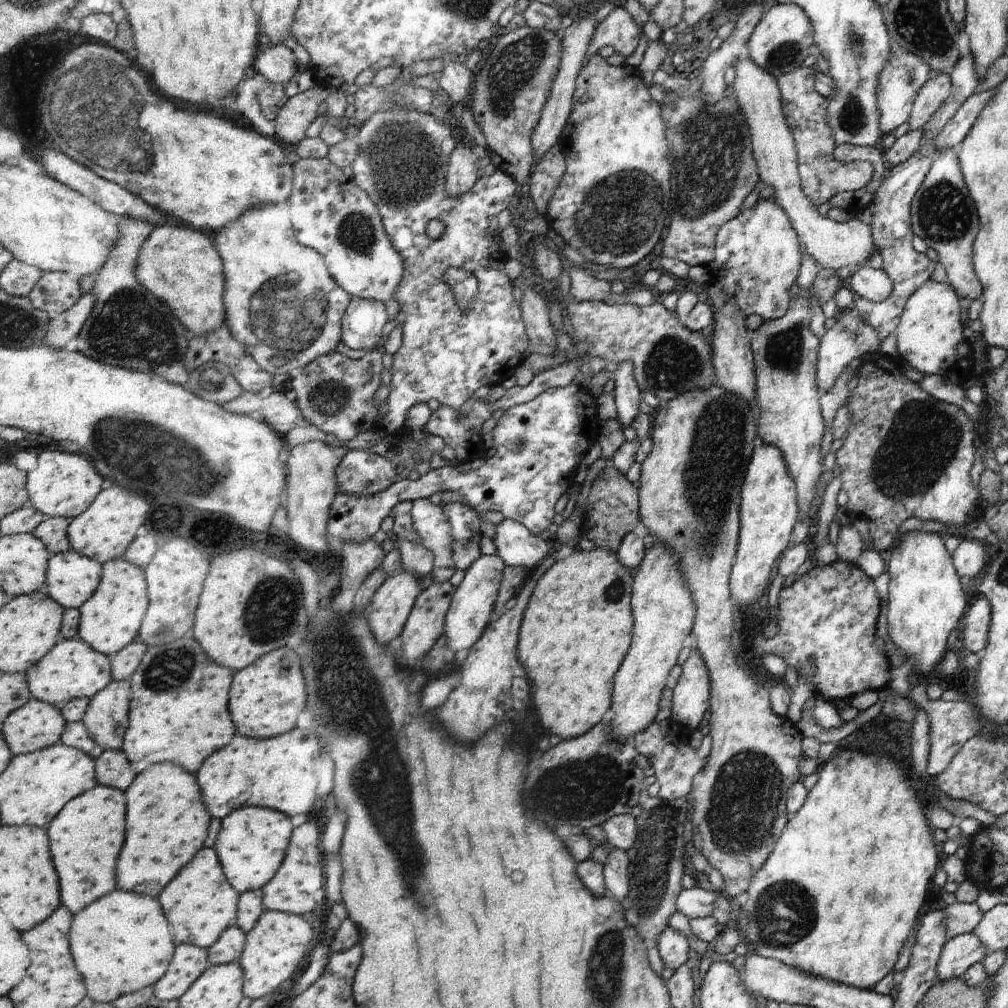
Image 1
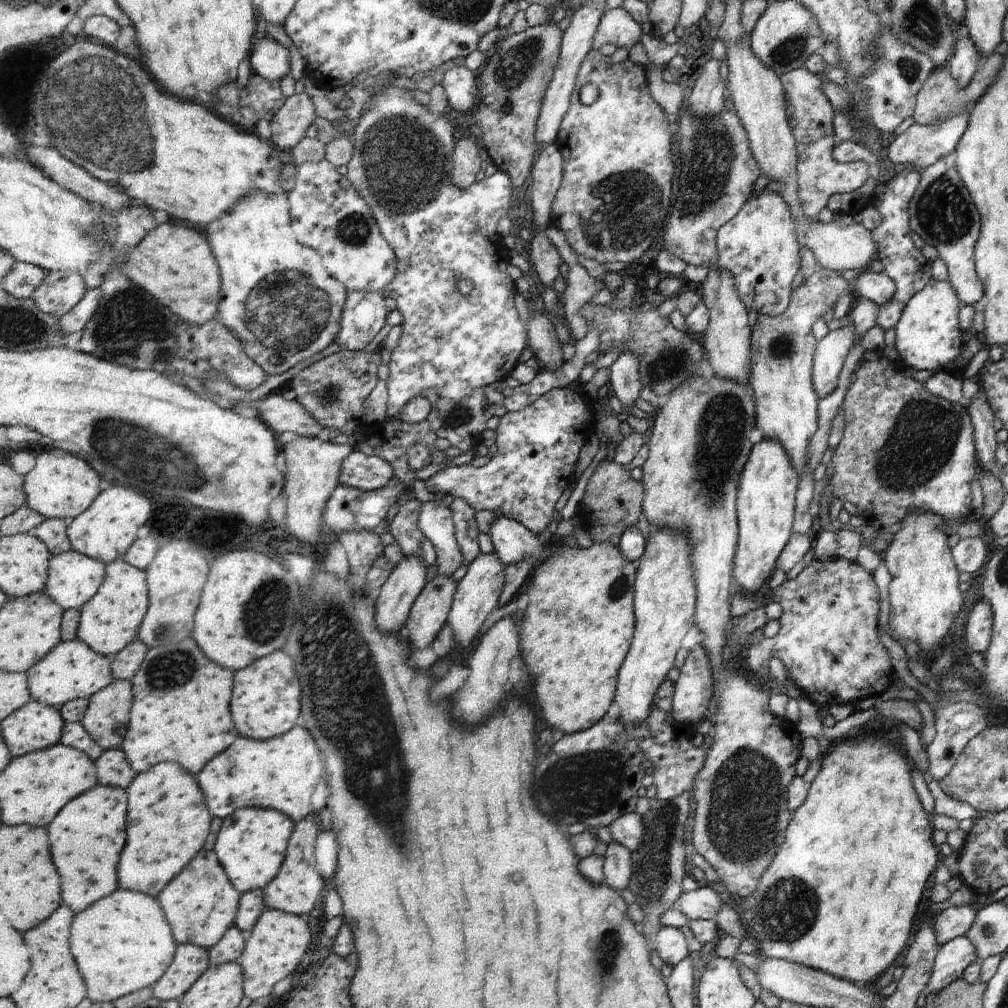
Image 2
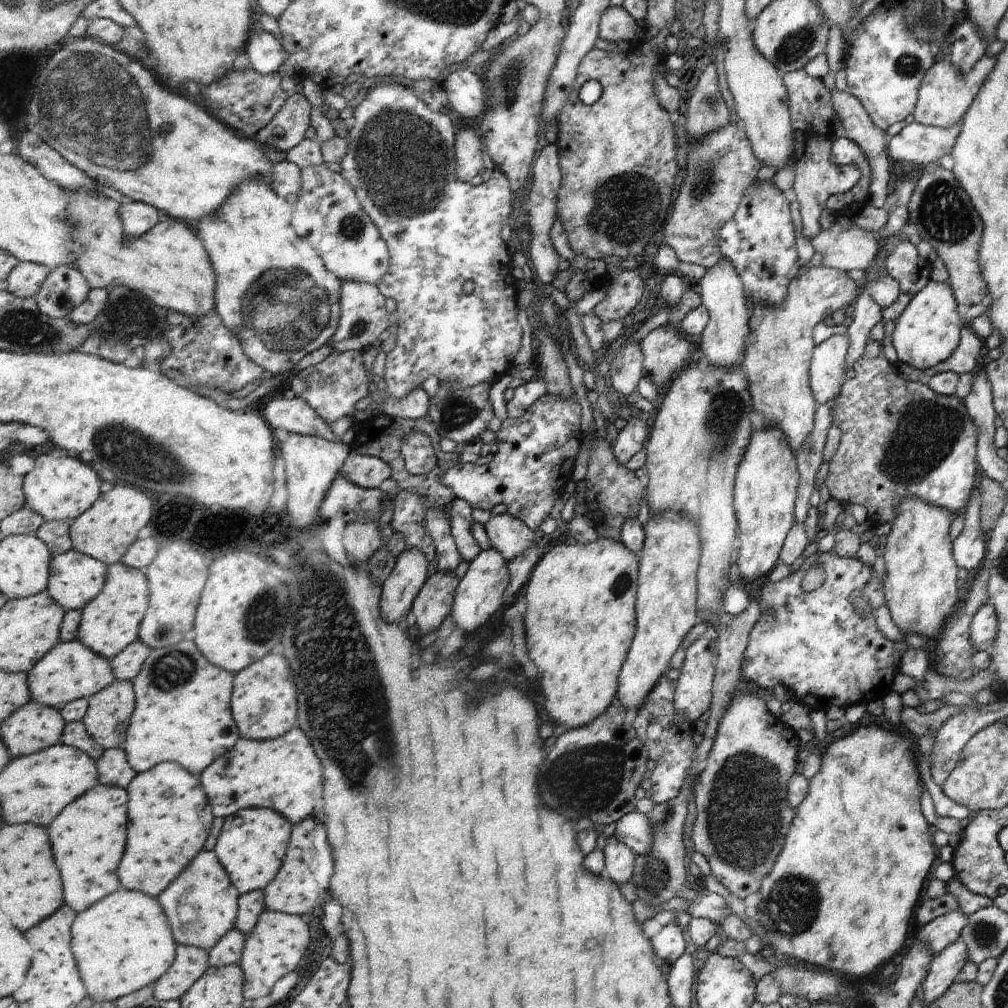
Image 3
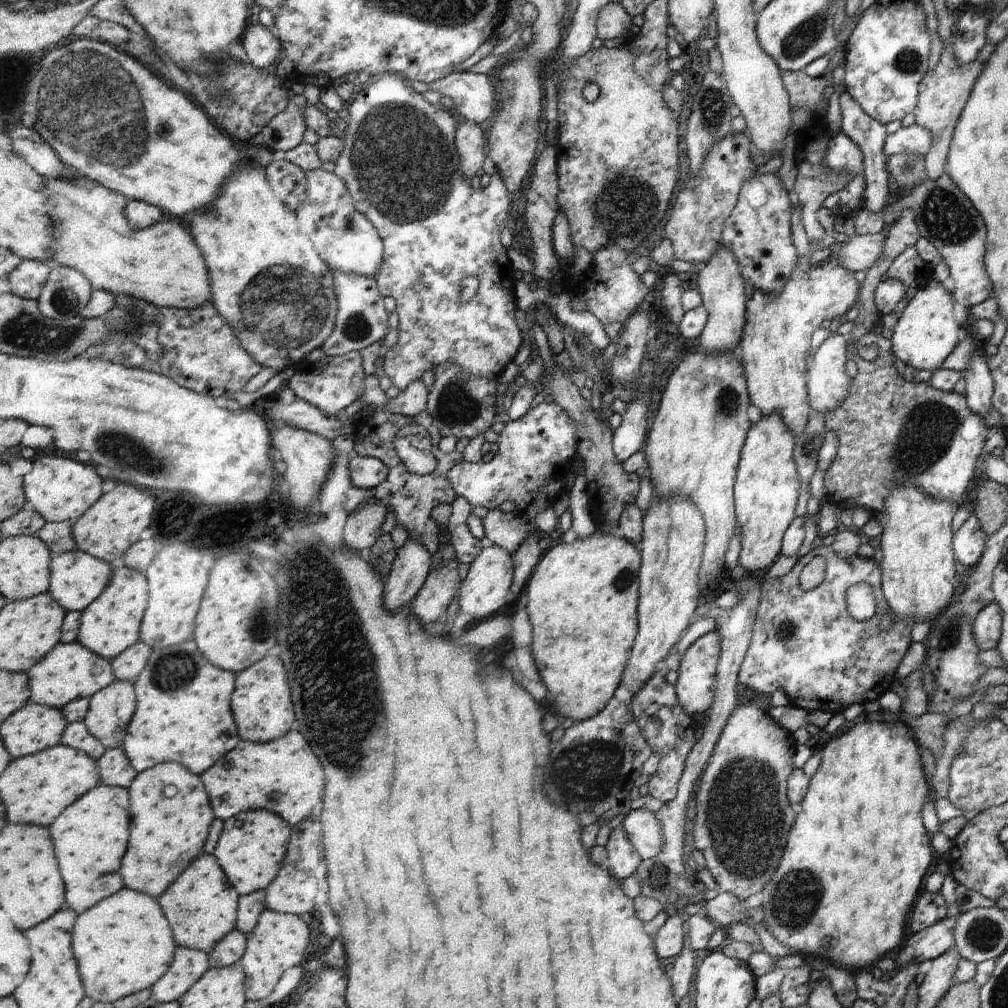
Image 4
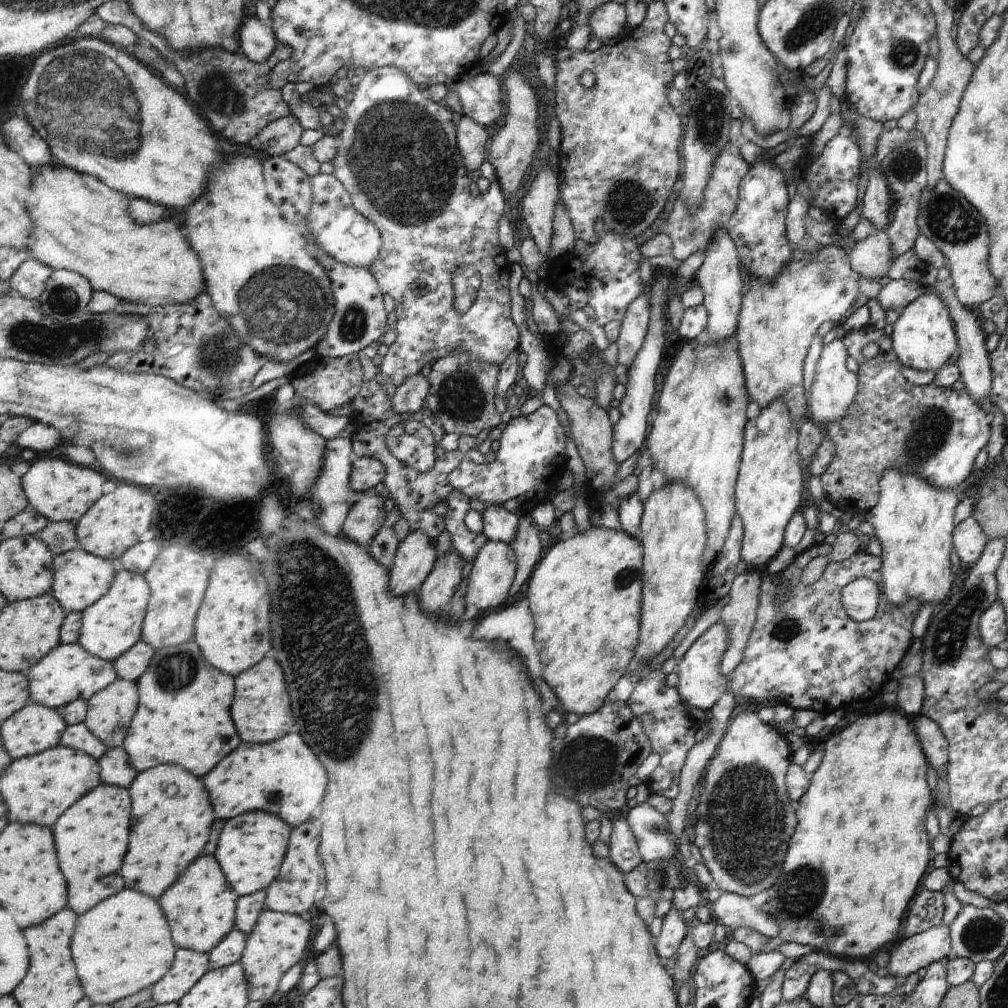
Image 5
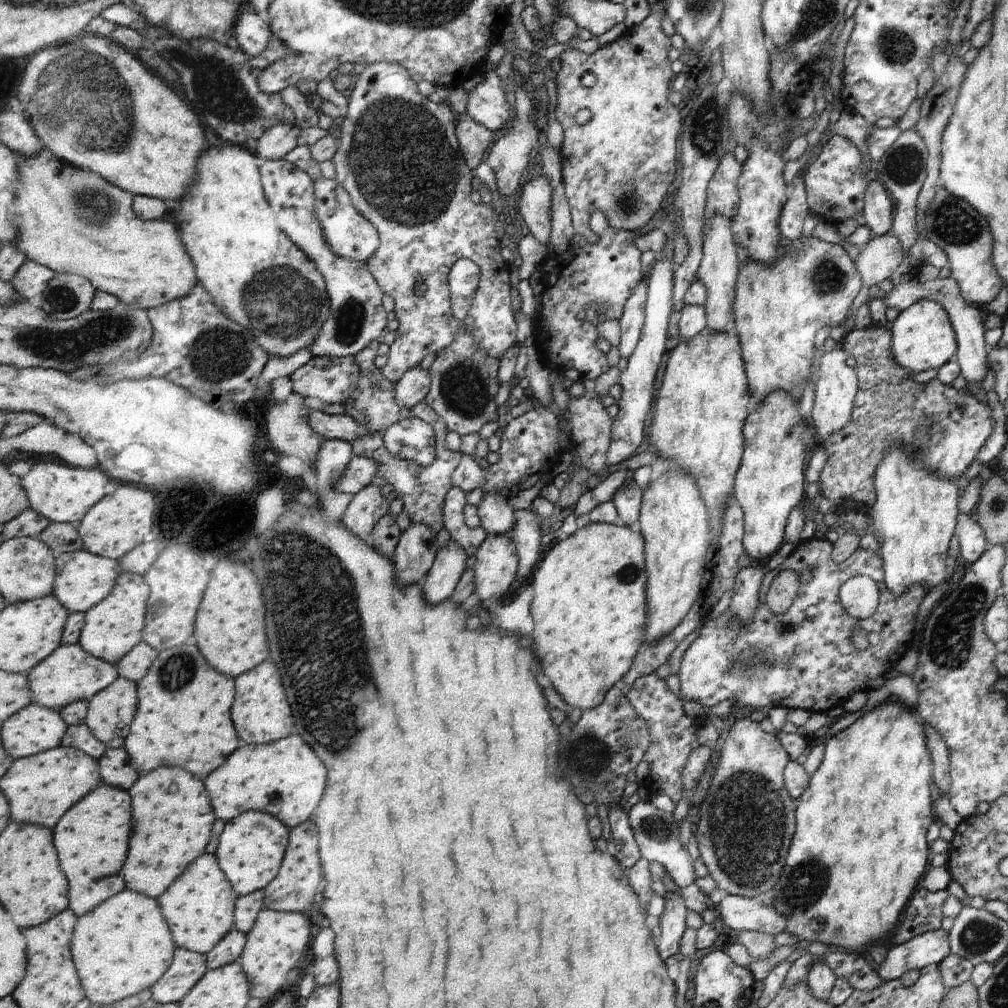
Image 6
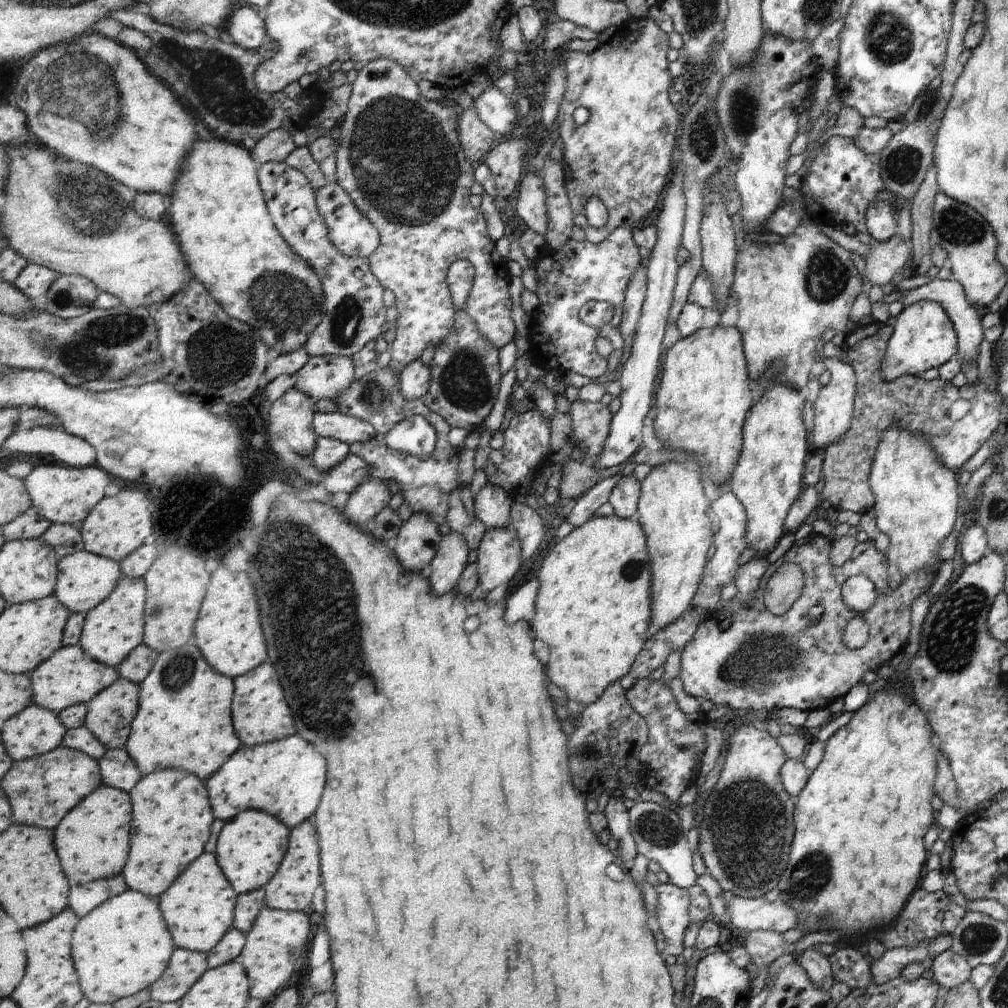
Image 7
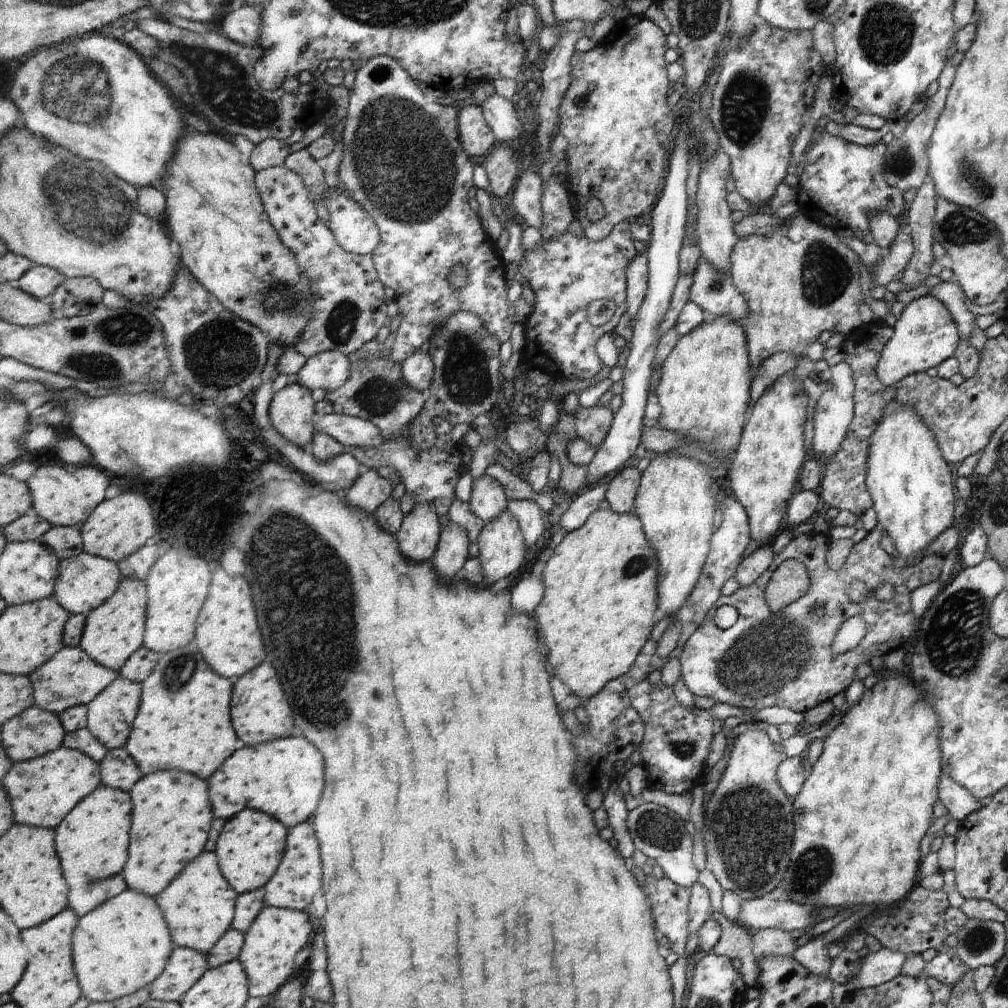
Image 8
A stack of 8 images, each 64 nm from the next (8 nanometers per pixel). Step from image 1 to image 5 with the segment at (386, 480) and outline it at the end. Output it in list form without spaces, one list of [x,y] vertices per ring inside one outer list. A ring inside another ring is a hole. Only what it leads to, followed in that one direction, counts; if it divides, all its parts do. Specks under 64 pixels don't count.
[[[353,455],[354,469],[350,486],[356,492],[366,493],[374,490],[380,482],[384,483],[386,478],[386,465],[374,457],[360,457]]]

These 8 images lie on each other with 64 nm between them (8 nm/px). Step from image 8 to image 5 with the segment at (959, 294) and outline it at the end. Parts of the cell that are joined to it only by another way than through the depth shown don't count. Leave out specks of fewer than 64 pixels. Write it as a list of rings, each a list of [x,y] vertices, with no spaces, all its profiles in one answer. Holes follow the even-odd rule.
[[[902,279],[891,280],[886,286],[882,286],[882,290],[880,290],[880,293],[875,298],[880,302],[880,306],[888,312],[888,310],[906,308],[909,304],[912,304],[914,300],[918,300],[919,296],[924,296],[924,294],[928,294],[928,292],[938,294],[940,300],[944,300],[944,304],[946,304],[946,308],[948,308],[948,312],[950,312],[952,322],[954,322],[954,328],[956,329],[958,348],[960,348],[960,352],[957,355],[958,362],[956,362],[956,364],[970,398],[978,403],[982,398],[989,396],[993,378],[991,366],[989,365],[989,352],[986,350],[986,337],[984,336],[984,332],[982,332],[982,328],[980,328],[983,318],[980,313],[974,312],[972,307],[966,307],[960,304],[960,300],[958,300],[956,294],[954,294],[952,282],[936,281],[929,286]]]

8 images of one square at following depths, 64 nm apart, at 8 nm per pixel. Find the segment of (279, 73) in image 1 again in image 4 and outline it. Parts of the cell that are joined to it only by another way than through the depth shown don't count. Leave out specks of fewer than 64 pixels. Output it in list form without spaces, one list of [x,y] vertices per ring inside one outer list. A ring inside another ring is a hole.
[[[261,22],[246,30],[242,43],[251,62],[258,68],[268,68],[280,60],[278,56],[285,55],[282,40],[275,35],[273,28]]]

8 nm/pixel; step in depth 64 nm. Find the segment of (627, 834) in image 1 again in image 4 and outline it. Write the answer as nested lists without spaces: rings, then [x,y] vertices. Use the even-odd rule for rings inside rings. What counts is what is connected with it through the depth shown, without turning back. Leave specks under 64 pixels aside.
[[[644,808],[634,809],[623,820],[623,824],[643,860],[656,858],[664,852],[664,828],[657,812]]]

